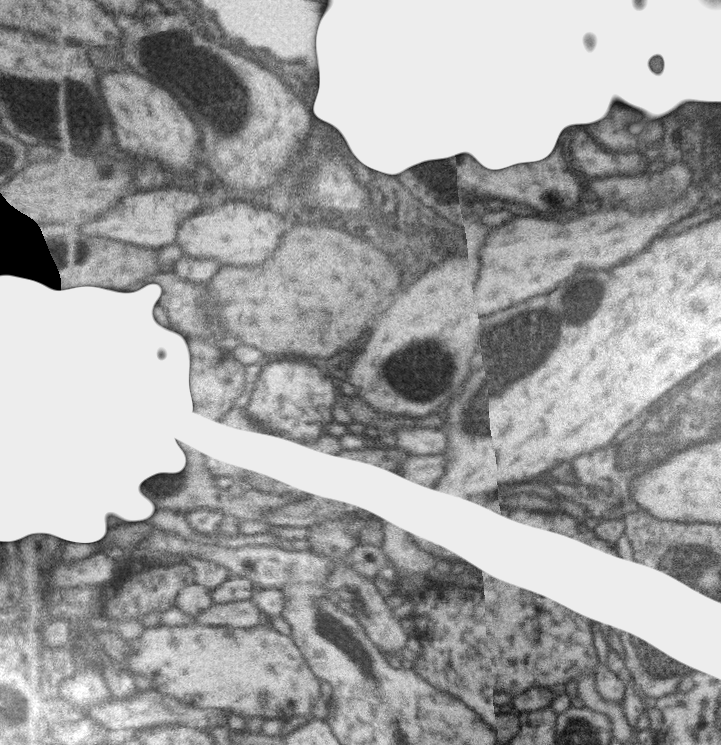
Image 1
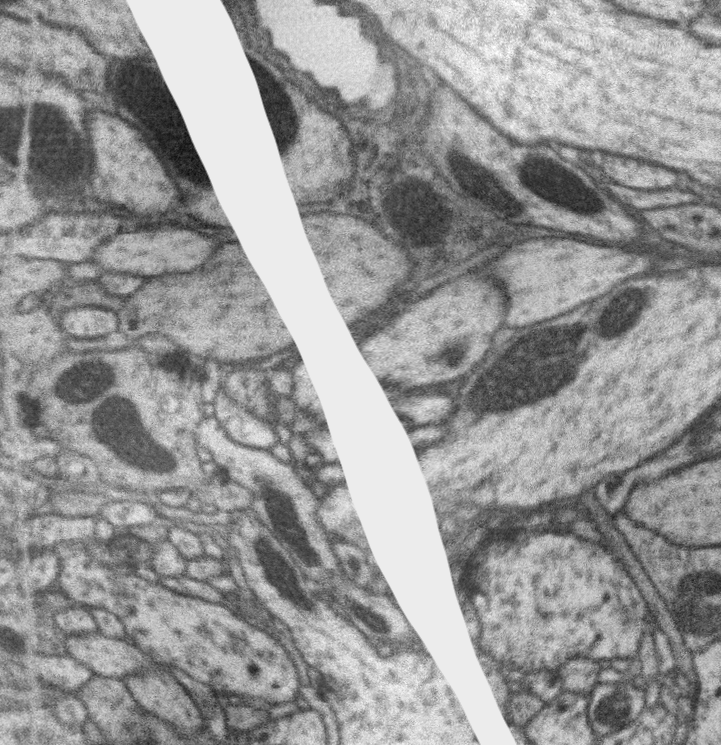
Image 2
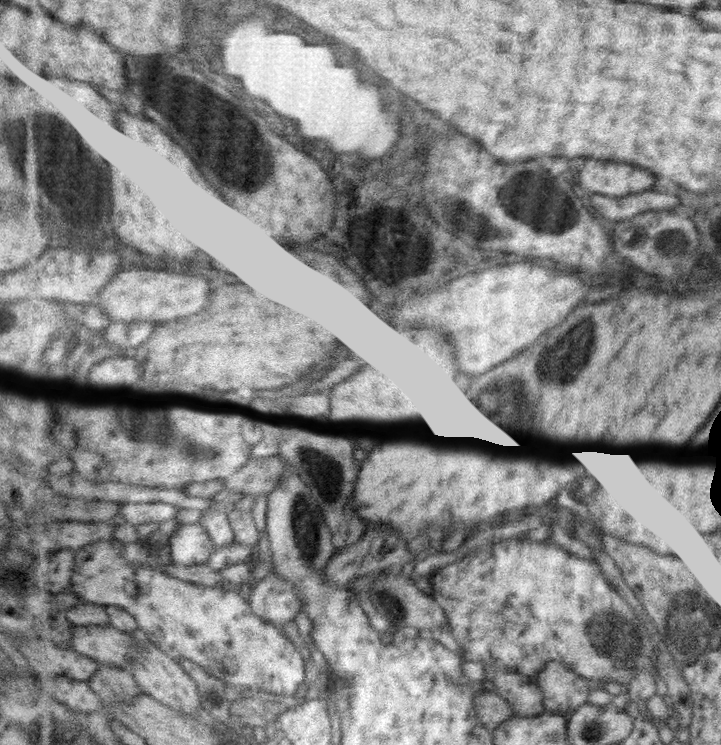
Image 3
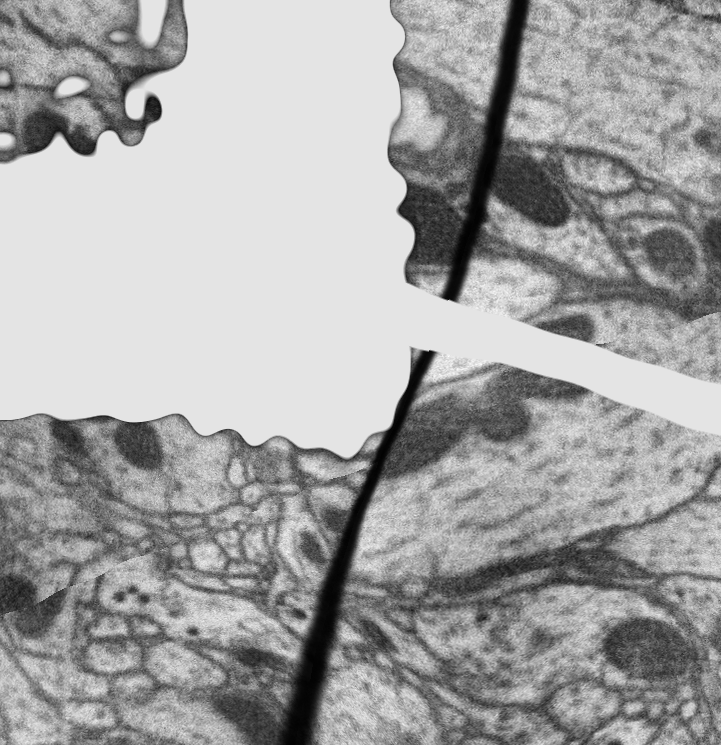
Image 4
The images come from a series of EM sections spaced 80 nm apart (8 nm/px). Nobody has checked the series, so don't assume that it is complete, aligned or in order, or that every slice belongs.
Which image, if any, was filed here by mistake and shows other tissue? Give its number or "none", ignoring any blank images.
none

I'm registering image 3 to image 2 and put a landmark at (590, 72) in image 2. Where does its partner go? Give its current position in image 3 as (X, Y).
(590, 68)

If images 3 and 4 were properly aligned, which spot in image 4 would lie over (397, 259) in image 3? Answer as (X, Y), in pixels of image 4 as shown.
(429, 237)

